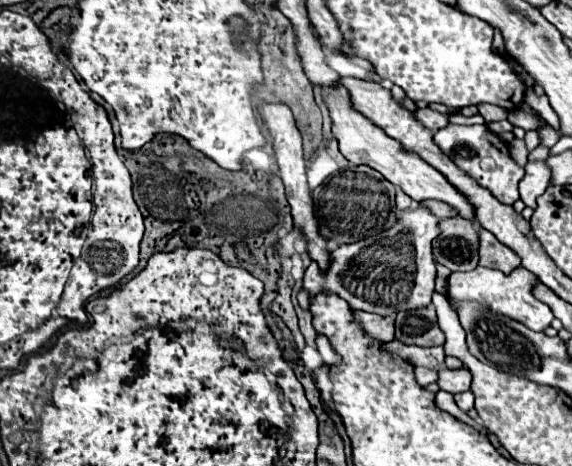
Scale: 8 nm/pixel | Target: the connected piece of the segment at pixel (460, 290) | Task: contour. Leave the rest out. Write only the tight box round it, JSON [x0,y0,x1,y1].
[449,266,553,332]

